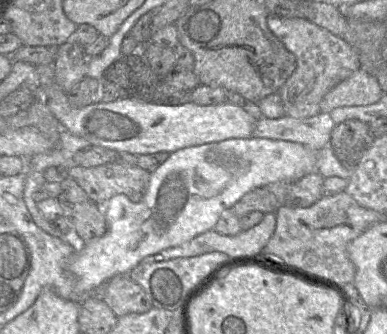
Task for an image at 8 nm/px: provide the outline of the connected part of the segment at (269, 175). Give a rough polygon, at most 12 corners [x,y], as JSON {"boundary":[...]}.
{"boundary":[[267,138],[182,148],[139,202],[102,207],[107,232],[68,270],[93,292],[213,230],[250,190],[316,171]]}

